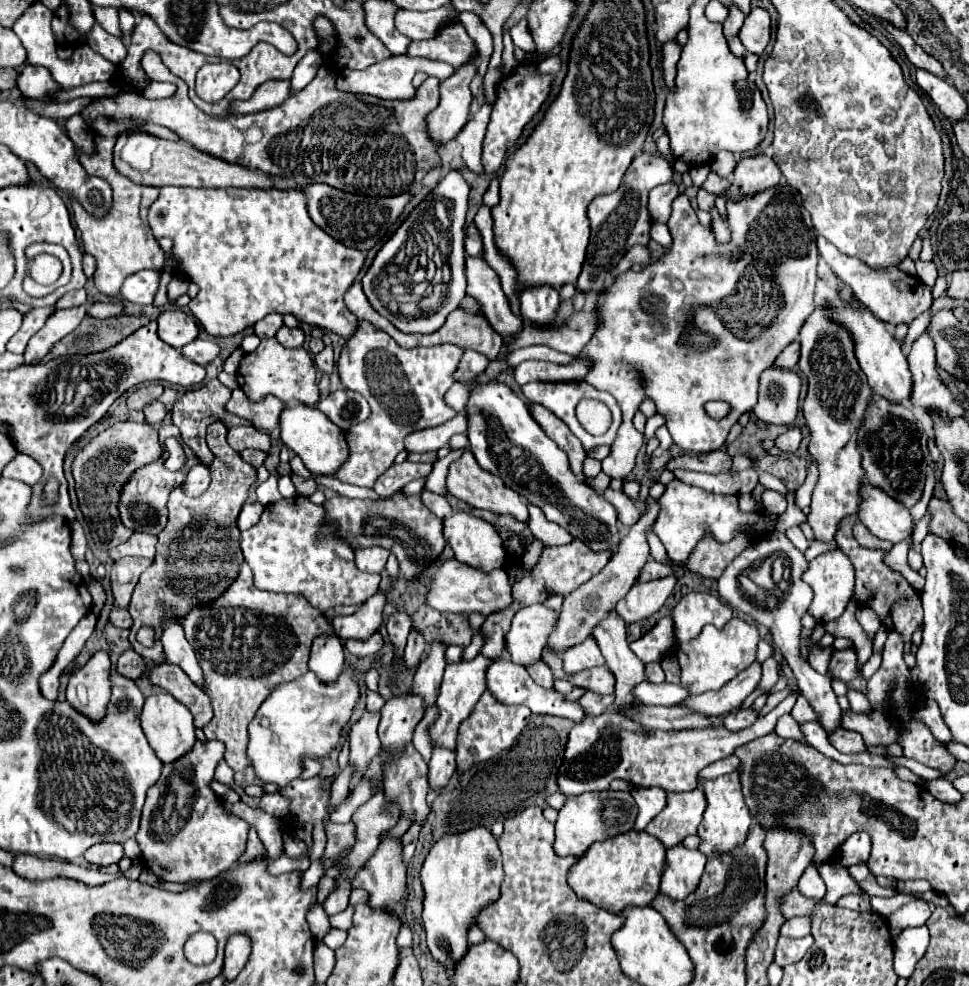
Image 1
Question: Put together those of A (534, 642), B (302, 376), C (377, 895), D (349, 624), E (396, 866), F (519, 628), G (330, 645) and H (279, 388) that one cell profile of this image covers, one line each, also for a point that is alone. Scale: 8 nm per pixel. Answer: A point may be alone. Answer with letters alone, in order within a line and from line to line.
A F
B H
C E
D
G

